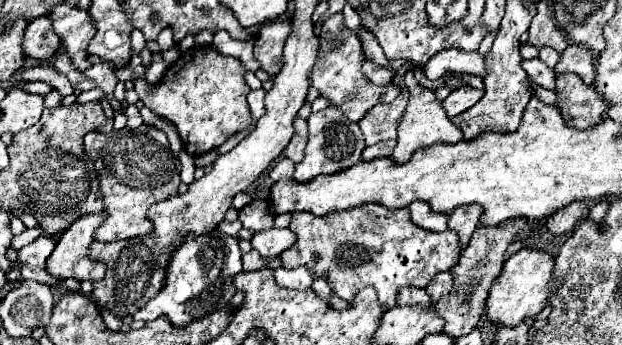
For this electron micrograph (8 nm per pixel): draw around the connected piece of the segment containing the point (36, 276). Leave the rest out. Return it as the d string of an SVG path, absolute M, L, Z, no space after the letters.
M44 234L44 236L36 238L32 244L18 250L22 280L36 280L36 282L42 282L42 284L48 284L48 286L58 284L58 280L52 278L44 268L44 262L52 254L54 246L56 246L56 238Z

